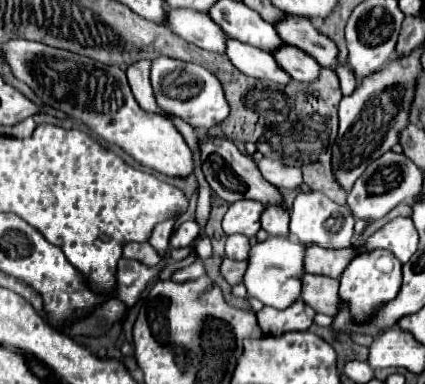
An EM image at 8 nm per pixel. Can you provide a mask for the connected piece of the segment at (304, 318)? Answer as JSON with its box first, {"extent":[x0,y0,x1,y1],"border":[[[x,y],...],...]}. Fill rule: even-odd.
{"extent":[257,301,315,335],"border":[[[297,301],[297,305],[291,305],[291,309],[271,309],[265,307],[257,313],[259,327],[265,335],[287,333],[287,331],[307,331],[313,325],[315,309],[311,309],[305,301]]]}

